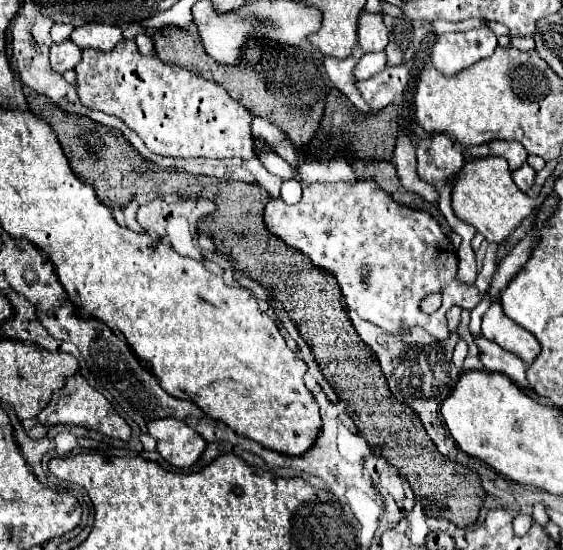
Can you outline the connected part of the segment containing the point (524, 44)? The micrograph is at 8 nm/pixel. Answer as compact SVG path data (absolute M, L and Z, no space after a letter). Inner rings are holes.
M516 36L511 38L511 45L521 51L534 50L536 47L535 40L532 36Z

